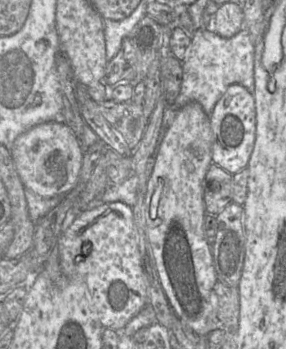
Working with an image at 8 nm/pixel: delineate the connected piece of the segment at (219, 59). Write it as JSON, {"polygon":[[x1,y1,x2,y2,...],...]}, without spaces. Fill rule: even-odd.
{"polygon":[[193,22,193,26,194,26,194,33,192,35,192,40,191,40,191,44,190,46,187,48,187,51,186,51,186,54,185,54,185,58,184,60,182,61,182,70,183,70,183,80,182,80,182,84,181,84,181,89,180,89,180,93,178,95,178,97,176,98,176,100,174,101,174,103,172,105,169,105,166,107,166,110,164,112,164,117,163,117,163,121,162,121,162,126,161,126,161,129,160,129,160,134,159,134,159,137,158,137,158,141,156,143,156,147,155,147,155,150,152,154,152,156,149,158,149,161,147,163,147,173,148,174,151,174,152,173,152,170,153,170,153,167,154,167,154,163,156,161,156,158,158,156,158,153,160,151,160,147,161,147,161,144,166,136,166,133,168,131,168,129,170,128,170,126,172,125,178,111,184,107,185,105,187,105,188,103,191,103,191,102,198,102,203,110,205,111,205,113,207,115,210,115,211,112,213,111,215,105,217,104,217,102,219,101,219,99,222,97,222,95,225,93,225,91,227,90,227,88,232,85,232,84,240,84,240,85,243,85,244,87,246,87,250,93,252,93,254,95,254,92,255,92,255,78,254,78,254,67,255,67,255,47,254,47,254,44,251,42,251,34,250,32,248,31,247,28,242,28,235,36,231,37,231,38,223,38,221,36,219,36,216,32,213,32,213,31,209,31,207,29,204,29,204,28,201,28,201,29,195,29,195,25,194,25,194,22]]}

